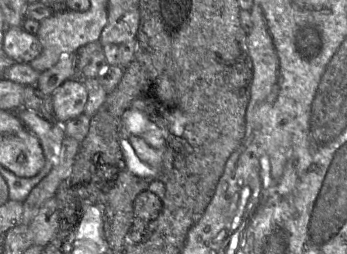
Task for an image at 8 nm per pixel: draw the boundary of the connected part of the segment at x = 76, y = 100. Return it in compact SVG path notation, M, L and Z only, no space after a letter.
M78 78L66 80L52 94L55 120L61 124L84 113L87 89Z

